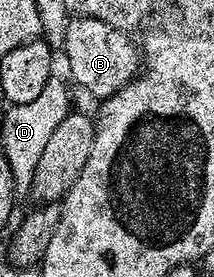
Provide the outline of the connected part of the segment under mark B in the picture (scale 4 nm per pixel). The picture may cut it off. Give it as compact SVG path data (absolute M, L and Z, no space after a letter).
M94 17L69 18L62 54L68 58L68 67L72 70L71 82L85 87L96 101L108 99L122 90L137 74L142 63L137 44L135 47L128 38L125 32L106 25L106 21L98 21Z

